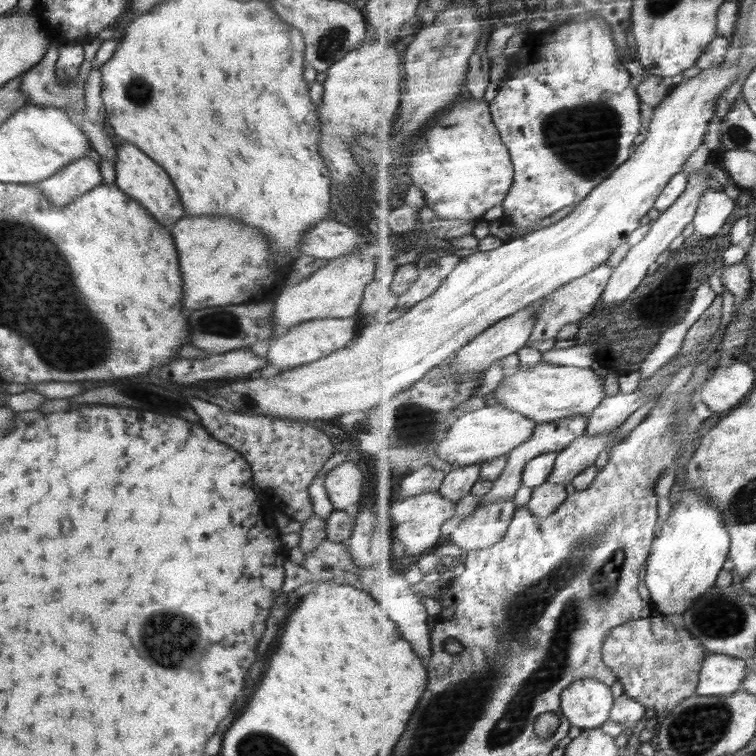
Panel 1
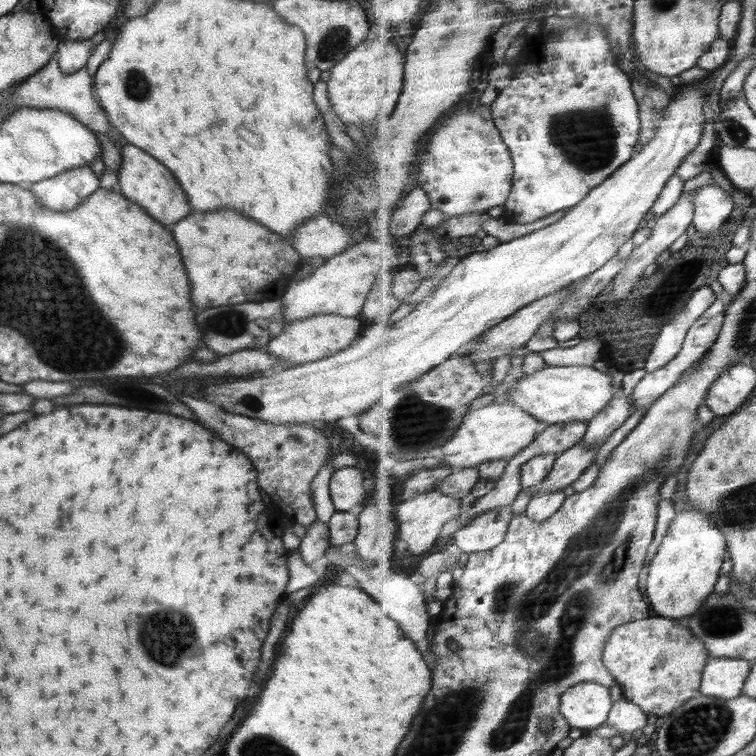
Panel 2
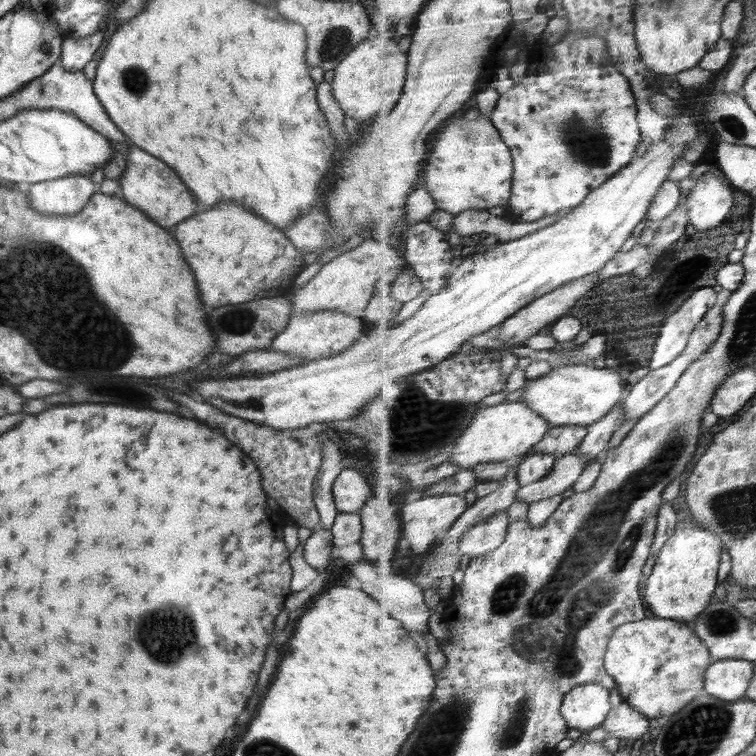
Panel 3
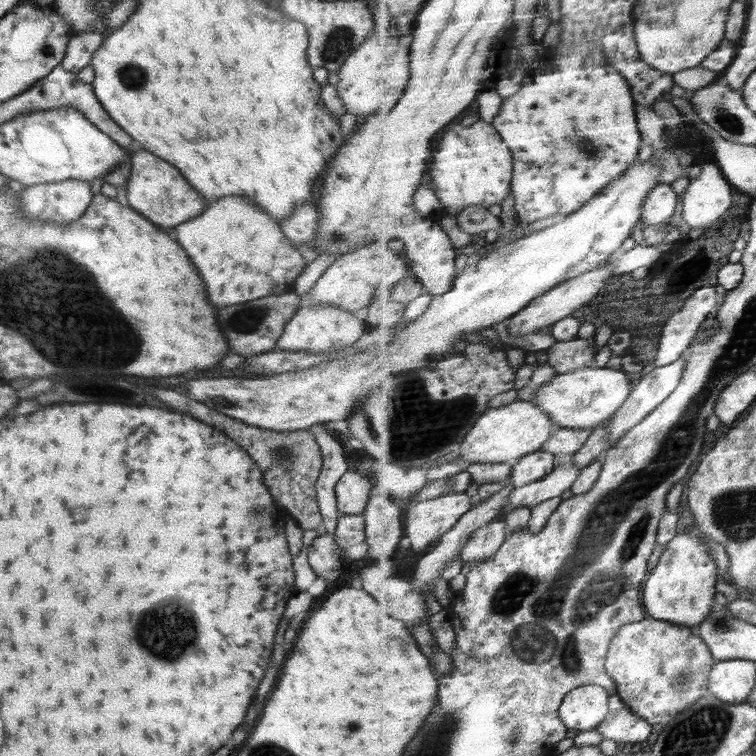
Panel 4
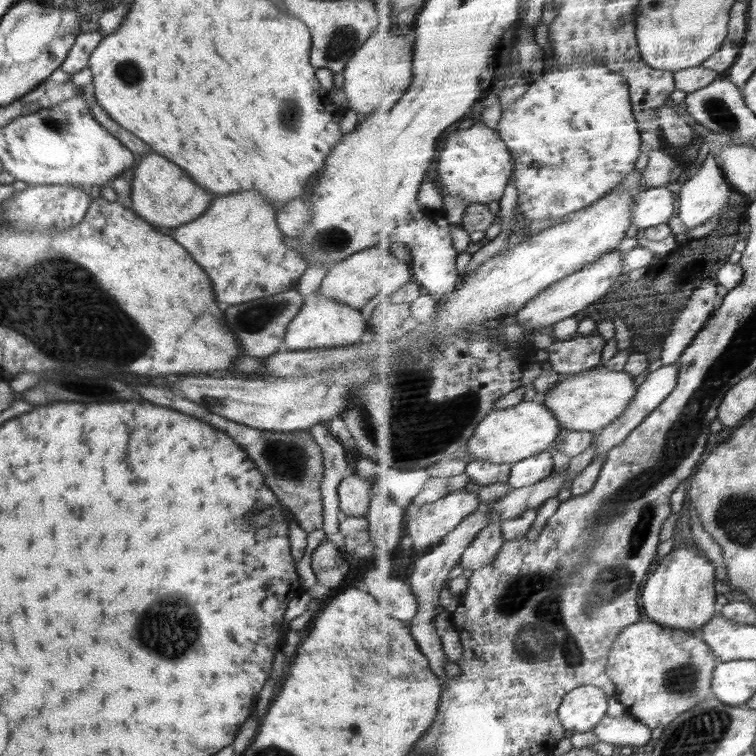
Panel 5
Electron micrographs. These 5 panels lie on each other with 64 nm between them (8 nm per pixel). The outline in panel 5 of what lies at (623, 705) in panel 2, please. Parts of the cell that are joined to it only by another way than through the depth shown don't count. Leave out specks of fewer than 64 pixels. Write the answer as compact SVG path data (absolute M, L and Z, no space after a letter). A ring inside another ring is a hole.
M626 712L622 717L607 716L594 730L598 741L620 746L644 746L652 740L655 730L640 721L638 717Z

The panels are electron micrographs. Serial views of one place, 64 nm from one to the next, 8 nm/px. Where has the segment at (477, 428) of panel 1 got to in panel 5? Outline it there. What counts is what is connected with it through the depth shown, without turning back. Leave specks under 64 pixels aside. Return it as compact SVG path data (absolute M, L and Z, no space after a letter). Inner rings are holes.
M522 401L507 409L494 409L478 425L476 434L468 443L472 460L492 461L498 464L523 461L536 454L551 450L554 441L562 431L562 424L556 414L545 403Z

